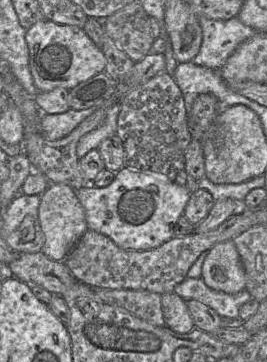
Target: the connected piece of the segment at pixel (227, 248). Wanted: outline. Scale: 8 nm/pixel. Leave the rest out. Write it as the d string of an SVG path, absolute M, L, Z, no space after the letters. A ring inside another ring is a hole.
M232 240L217 243L202 265L201 278L211 289L236 294L246 288L246 274Z

